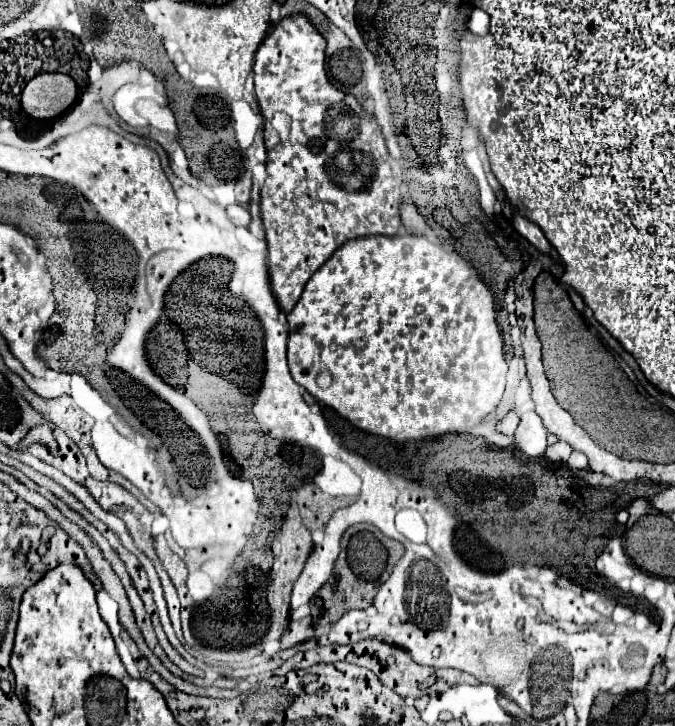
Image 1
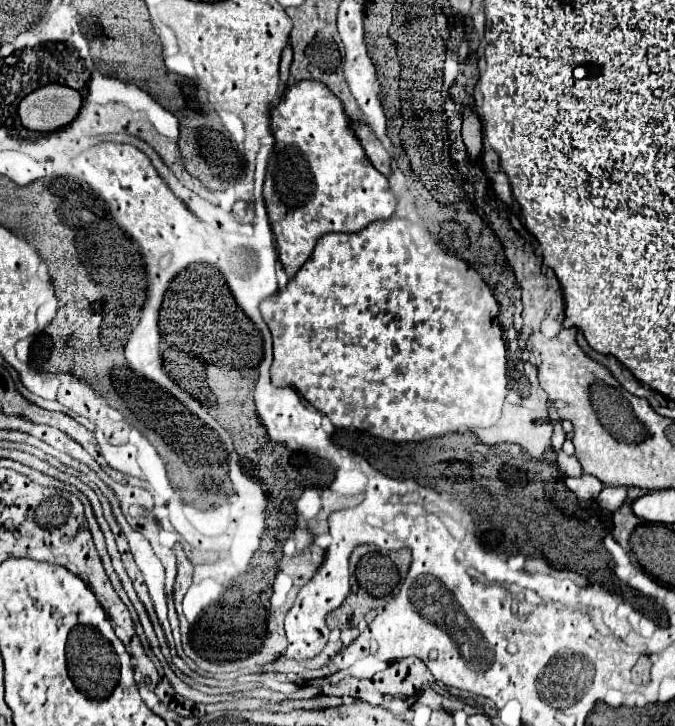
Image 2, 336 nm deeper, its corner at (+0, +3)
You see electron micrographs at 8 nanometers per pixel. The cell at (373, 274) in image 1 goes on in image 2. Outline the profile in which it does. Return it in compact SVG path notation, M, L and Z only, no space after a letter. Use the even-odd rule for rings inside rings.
M405 219L375 221L359 233L331 233L317 241L317 247L309 261L299 273L287 283L285 291L265 299L261 303L261 315L273 335L273 365L271 381L275 385L289 385L301 391L301 395L321 413L325 413L335 427L365 431L373 437L396 443L419 442L423 439L441 437L447 433L475 433L477 429L491 427L499 421L501 410L508 393L507 345L499 323L499 301L485 283L483 277L471 269L465 261L449 255L429 235L429 231L417 223Z

